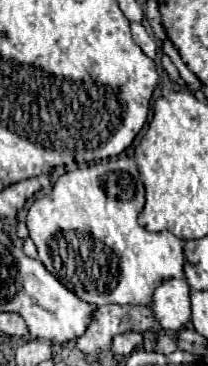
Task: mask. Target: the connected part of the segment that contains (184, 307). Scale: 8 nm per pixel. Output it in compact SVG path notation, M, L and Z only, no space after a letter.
M167 280L155 290L153 312L163 330L181 330L191 320L189 286L185 280Z

